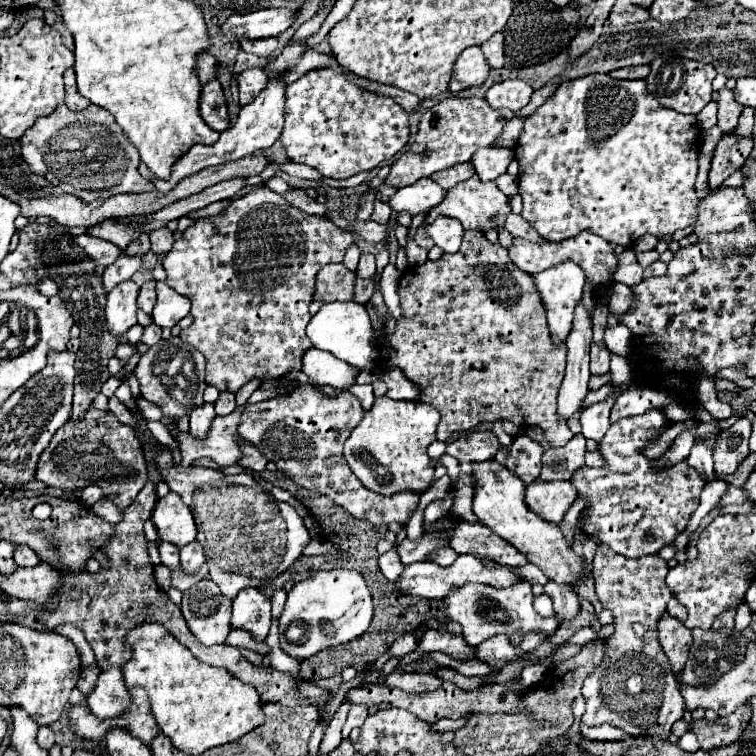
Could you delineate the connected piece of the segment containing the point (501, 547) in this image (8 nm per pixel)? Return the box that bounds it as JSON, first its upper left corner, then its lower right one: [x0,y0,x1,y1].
[450,522,528,566]

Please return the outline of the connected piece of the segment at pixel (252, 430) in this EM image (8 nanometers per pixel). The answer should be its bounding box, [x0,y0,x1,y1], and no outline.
[238,384,420,526]

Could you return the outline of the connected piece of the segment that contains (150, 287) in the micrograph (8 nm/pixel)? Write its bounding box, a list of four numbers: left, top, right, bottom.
[138,280,156,314]

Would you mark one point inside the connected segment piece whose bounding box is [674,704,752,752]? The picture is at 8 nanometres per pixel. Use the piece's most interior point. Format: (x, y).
(724, 731)

